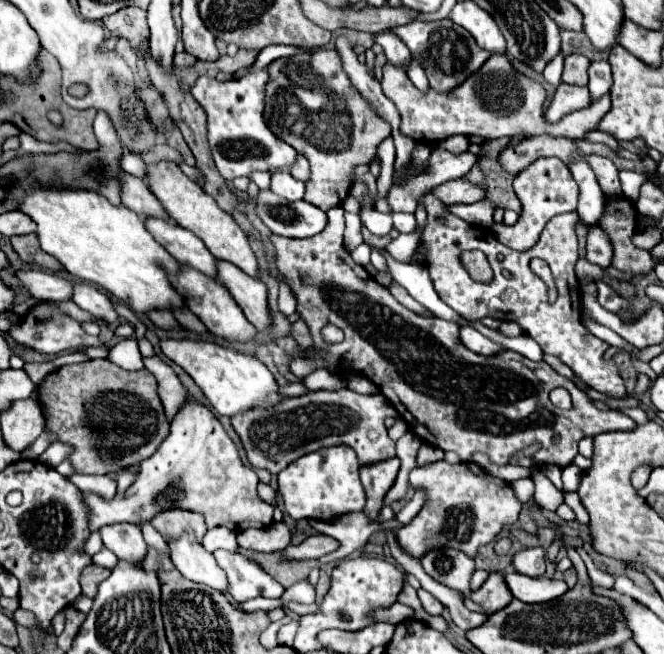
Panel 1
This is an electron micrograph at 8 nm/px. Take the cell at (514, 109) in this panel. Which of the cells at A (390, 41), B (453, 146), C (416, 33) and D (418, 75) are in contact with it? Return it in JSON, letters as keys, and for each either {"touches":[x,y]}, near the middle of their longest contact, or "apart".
{"A":{"touches":[396,65]},"B":{"touches":[452,135]},"C":{"touches":[464,80]},"D":{"touches":[414,84]}}

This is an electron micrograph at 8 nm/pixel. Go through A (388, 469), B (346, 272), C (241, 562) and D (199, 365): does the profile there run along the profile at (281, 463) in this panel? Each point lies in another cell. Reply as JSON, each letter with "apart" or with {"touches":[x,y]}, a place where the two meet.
{"A":{"touches":[377,462]},"B":{"touches":[390,403]},"C":"apart","D":{"touches":[258,407]}}

